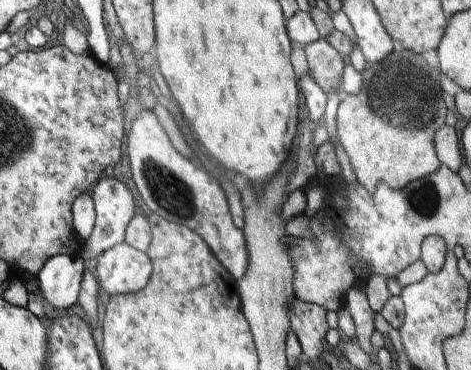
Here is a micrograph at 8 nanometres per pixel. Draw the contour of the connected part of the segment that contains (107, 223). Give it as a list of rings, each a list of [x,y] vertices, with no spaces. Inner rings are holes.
[[[100,179],[92,191],[88,193],[90,199],[92,199],[92,205],[94,205],[94,213],[96,213],[96,221],[94,221],[94,227],[92,227],[92,233],[86,241],[82,241],[82,251],[80,251],[80,259],[86,261],[86,259],[92,259],[98,255],[102,255],[104,251],[112,249],[114,245],[120,245],[124,243],[124,229],[128,225],[128,221],[136,215],[136,209],[134,209],[134,199],[130,195],[130,191],[124,187],[122,181],[114,181],[114,179]]]

